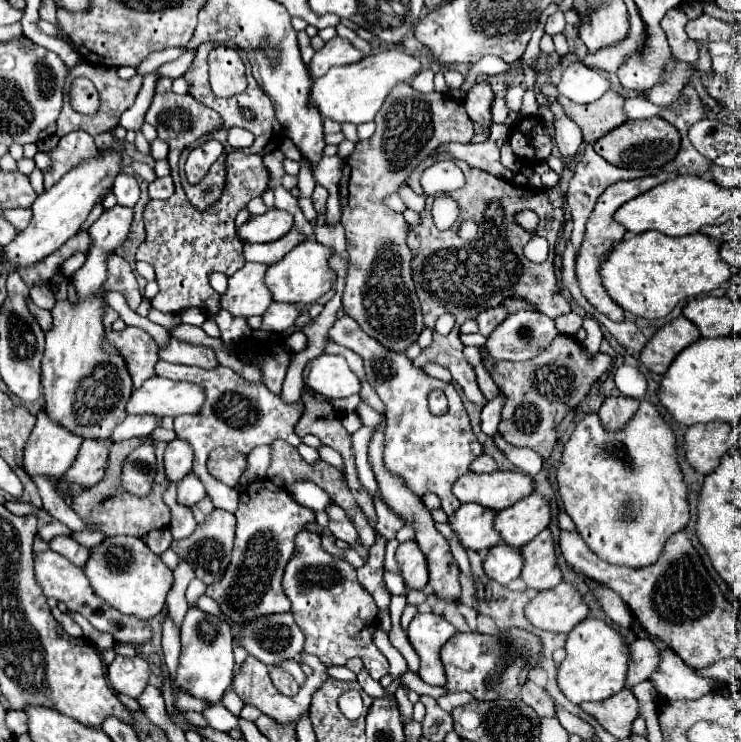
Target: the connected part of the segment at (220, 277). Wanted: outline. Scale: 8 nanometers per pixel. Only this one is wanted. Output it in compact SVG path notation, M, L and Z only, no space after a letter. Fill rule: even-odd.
M212 272L210 274L210 286L218 294L224 294L226 292L226 282L228 282L228 276L226 274L220 274L220 272Z

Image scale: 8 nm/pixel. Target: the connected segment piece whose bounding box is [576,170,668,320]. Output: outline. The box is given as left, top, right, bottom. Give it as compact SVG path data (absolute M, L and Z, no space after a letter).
M660 172L660 174L654 174L654 176L646 176L646 178L638 178L638 180L628 180L628 182L616 182L612 186L608 186L604 190L604 194L598 198L594 210L592 210L592 216L588 218L586 222L586 234L584 234L584 242L576 254L576 278L578 278L578 286L584 294L584 298L604 316L608 316L610 320L624 320L624 312L620 306L616 306L610 296L604 292L604 286L600 282L600 274L598 274L598 266L600 262L604 262L604 258L608 258L608 252L622 240L622 236L626 234L626 228L618 222L614 222L614 212L630 198L636 198L638 194L662 184L664 180L668 178L668 172Z

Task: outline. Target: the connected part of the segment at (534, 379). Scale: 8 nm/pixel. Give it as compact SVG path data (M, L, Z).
M558 336L550 348L532 360L496 362L492 368L492 378L498 384L500 392L506 396L498 432L512 446L530 448L542 458L548 458L554 450L554 428L562 422L568 408L574 408L584 400L594 380L610 368L610 362L610 356L602 352L590 358L584 348L570 336Z

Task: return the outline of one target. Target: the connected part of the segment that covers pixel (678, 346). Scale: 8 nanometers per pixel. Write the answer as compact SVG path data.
M680 316L656 330L656 334L646 342L638 360L650 372L662 376L668 370L670 362L676 358L676 354L692 342L696 342L698 338L698 328L690 320Z

